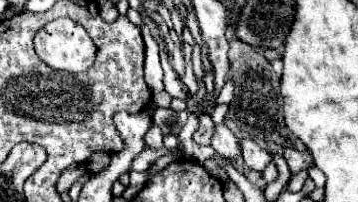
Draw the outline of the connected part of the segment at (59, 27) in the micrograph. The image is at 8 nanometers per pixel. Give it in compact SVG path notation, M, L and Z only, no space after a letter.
M71 18L53 20L34 37L37 56L57 70L83 72L95 62L95 44L83 26Z

